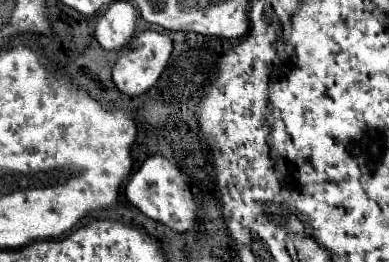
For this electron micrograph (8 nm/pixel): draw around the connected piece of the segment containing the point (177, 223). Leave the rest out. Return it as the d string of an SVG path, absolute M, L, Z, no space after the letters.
M162 155L148 157L144 161L144 165L130 177L130 181L126 185L126 197L144 215L172 227L178 233L190 231L194 225L196 203L192 199L192 193L190 193L186 181L182 179L182 173L170 161L166 161Z

